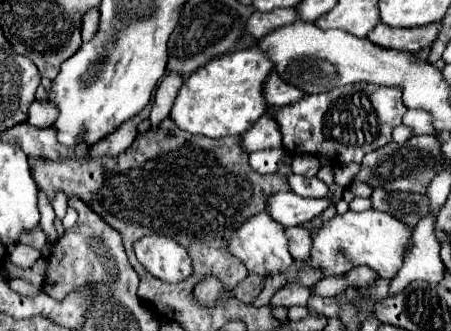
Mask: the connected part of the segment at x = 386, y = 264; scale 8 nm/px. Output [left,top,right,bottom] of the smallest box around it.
[287,209,413,279]

